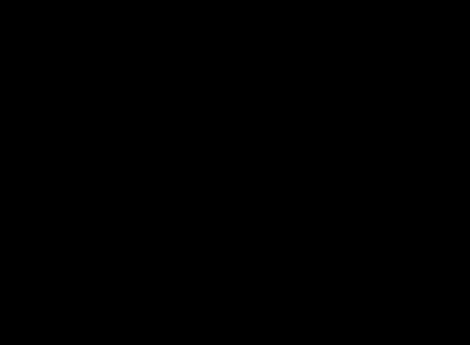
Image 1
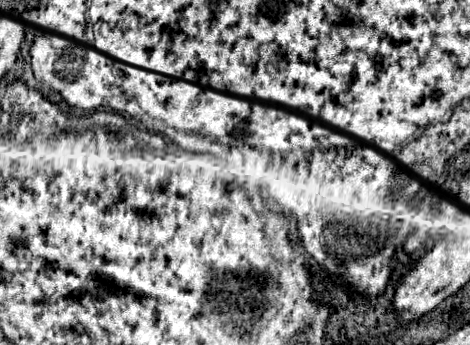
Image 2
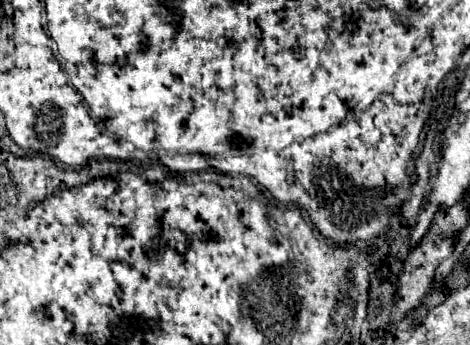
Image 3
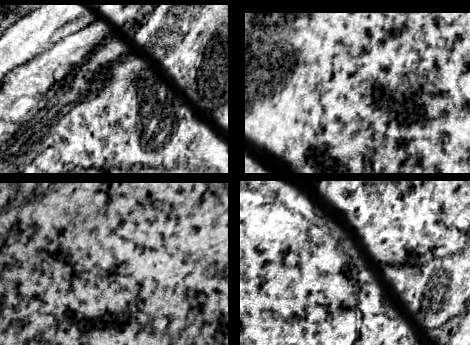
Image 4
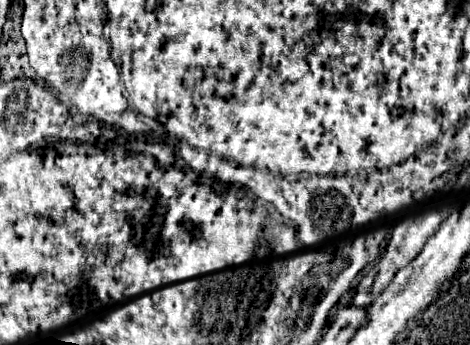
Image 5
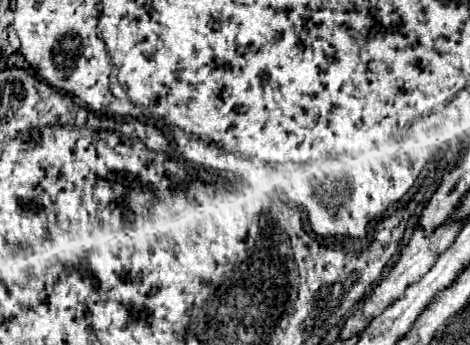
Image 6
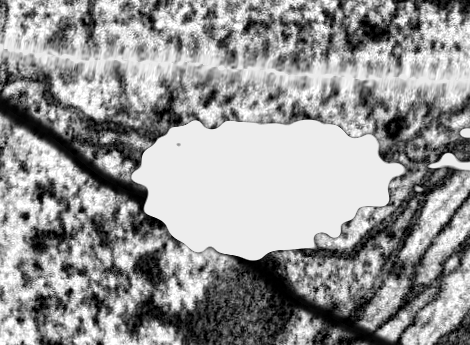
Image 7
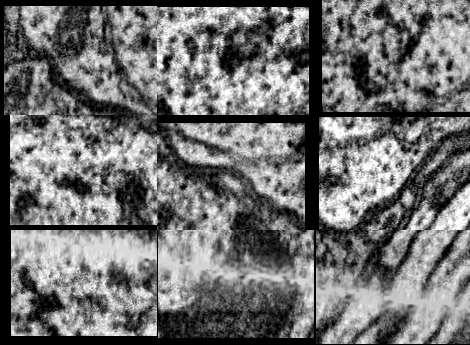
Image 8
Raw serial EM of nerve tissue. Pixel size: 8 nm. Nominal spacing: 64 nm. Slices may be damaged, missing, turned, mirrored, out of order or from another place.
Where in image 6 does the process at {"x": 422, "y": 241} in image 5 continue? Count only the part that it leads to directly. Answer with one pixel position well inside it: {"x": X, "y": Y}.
{"x": 419, "y": 256}

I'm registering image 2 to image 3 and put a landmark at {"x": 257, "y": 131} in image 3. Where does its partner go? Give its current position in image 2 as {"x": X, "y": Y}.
{"x": 266, "y": 125}

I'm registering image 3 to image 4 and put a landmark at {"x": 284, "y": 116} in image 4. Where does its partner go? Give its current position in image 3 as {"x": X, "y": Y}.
{"x": 224, "y": 275}

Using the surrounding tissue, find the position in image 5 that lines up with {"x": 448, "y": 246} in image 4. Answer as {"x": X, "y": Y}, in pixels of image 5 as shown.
{"x": 13, "y": 170}

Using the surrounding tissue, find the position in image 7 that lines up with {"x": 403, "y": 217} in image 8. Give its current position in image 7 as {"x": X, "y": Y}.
{"x": 404, "y": 232}

